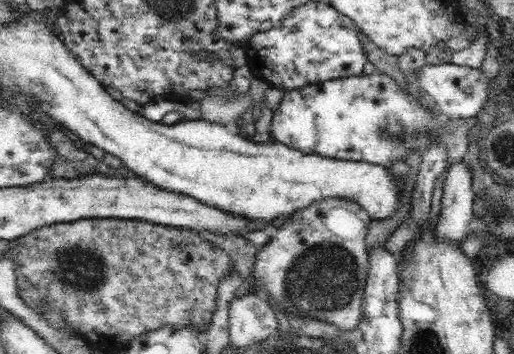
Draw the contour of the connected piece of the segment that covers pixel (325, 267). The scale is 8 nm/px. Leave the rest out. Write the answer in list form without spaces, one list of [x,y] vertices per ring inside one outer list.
[[[325,195],[317,198],[307,208],[297,212],[283,228],[271,233],[272,239],[261,247],[254,264],[257,285],[264,288],[277,301],[277,308],[294,317],[313,318],[332,323],[343,330],[356,330],[359,325],[363,282],[369,272],[369,255],[365,251],[364,239],[372,221],[365,206],[357,198],[341,195]]]

